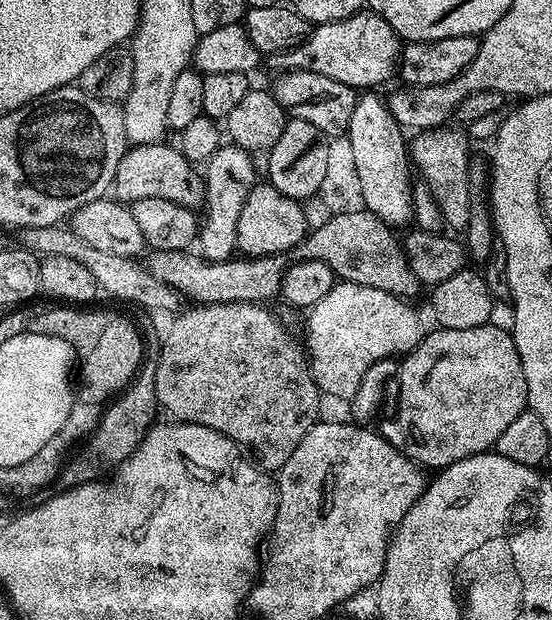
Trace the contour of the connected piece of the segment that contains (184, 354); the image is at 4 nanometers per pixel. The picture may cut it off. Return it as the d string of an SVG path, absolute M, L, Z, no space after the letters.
M240 301L239 303L223 303L222 305L200 304L199 309L191 309L187 313L178 312L173 322L169 325L169 330L164 330L161 337L161 350L158 355L158 366L155 370L155 395L157 396L158 406L163 410L166 409L170 413L170 418L186 421L187 423L195 423L203 427L211 427L211 431L219 431L225 437L230 437L234 443L242 450L250 449L252 460L256 462L260 468L266 471L276 471L283 467L283 463L287 463L287 459L291 459L295 447L299 447L303 435L307 435L307 431L311 431L311 427L316 425L319 420L317 412L321 409L321 401L323 402L323 394L317 388L315 379L309 370L309 359L306 350L268 313L264 304L258 303L248 305Z

